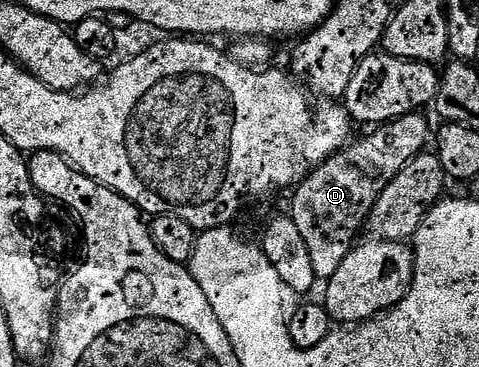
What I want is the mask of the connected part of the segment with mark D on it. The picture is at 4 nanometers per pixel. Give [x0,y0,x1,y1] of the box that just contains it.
[290,112,429,282]

